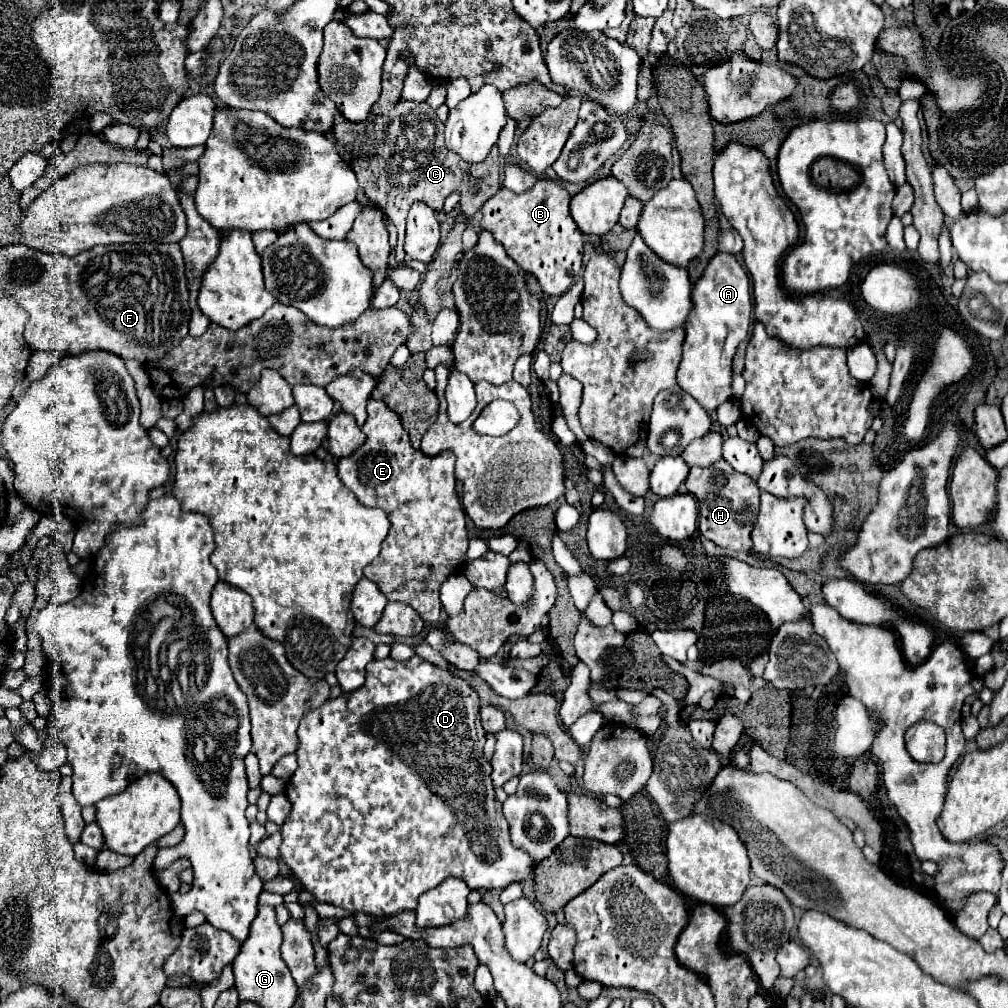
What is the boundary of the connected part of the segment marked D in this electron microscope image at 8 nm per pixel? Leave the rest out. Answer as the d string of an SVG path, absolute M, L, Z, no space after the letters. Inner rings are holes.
M413 656L405 662L397 662L393 658L371 660L367 664L367 680L361 688L353 692L343 692L339 698L323 702L319 708L313 708L303 714L299 722L299 748L295 752L299 768L287 782L287 798L291 802L291 814L281 826L283 842L279 846L281 860L295 872L305 892L309 892L321 904L333 904L337 908L349 910L351 914L363 912L367 916L393 916L405 910L417 908L417 898L441 884L445 878L455 876L461 878L471 890L481 888L503 888L513 882L519 882L527 876L533 876L535 860L515 848L509 840L509 826L501 812L501 802L495 798L493 782L491 782L491 764L483 758L485 730L479 720L479 696L471 690L471 686L457 678L455 674L437 668L435 664Z

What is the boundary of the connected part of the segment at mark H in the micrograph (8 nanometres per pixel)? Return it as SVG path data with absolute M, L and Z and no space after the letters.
M723 460L709 468L691 468L685 480L689 494L697 498L699 506L699 532L729 552L751 550L751 528L759 512L759 488L751 476L733 470Z

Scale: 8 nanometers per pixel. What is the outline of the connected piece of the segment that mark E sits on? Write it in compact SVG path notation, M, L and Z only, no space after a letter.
M369 400L367 404L367 420L361 426L361 430L367 434L367 440L361 448L357 448L347 460L339 460L339 478L341 482L365 504L365 506L377 506L383 508L389 516L391 530L389 536L383 542L381 554L365 566L365 578L375 582L381 592L387 596L387 600L403 602L411 608L415 608L425 622L437 622L441 612L441 600L439 600L439 588L441 584L451 576L461 572L465 564L465 554L469 548L469 538L465 530L465 512L459 504L457 490L455 490L455 456L451 452L441 452L435 458L425 456L421 450L415 450L409 442L407 432L403 430L401 418L397 412L389 410L383 402Z

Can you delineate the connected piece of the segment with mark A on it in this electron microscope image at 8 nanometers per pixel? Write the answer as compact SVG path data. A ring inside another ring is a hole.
M715 254L691 290L693 310L685 322L683 360L677 384L691 394L705 410L715 410L731 398L731 360L737 346L749 334L751 290L749 278L733 254Z

